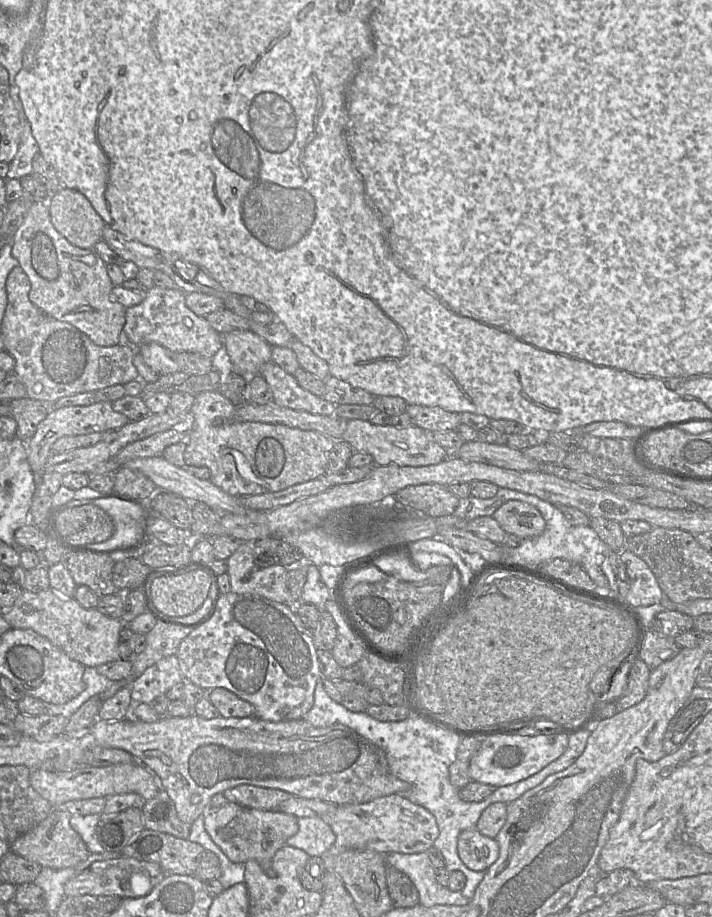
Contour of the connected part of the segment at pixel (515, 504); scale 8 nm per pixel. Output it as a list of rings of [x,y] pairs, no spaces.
[[[518,500],[504,503],[492,517],[507,534],[522,540],[541,535],[546,527],[544,518],[534,506]]]

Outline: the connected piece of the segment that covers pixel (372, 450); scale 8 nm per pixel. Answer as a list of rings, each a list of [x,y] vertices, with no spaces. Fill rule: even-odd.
[[[349,420],[342,440],[354,451],[372,455],[376,466],[394,464],[397,466],[427,466],[444,461],[451,453],[440,446],[432,434],[415,426],[397,428],[392,425],[375,425],[369,420]]]

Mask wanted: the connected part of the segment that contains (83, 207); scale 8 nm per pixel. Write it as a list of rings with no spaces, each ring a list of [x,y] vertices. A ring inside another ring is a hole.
[[[60,187],[46,203],[53,226],[72,245],[93,249],[102,239],[105,222],[78,190]]]

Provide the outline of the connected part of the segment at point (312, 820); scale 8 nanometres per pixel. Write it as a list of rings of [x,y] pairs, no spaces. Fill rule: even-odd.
[[[321,817],[298,818],[298,832],[286,844],[305,851],[309,856],[322,856],[335,842],[332,828]]]

